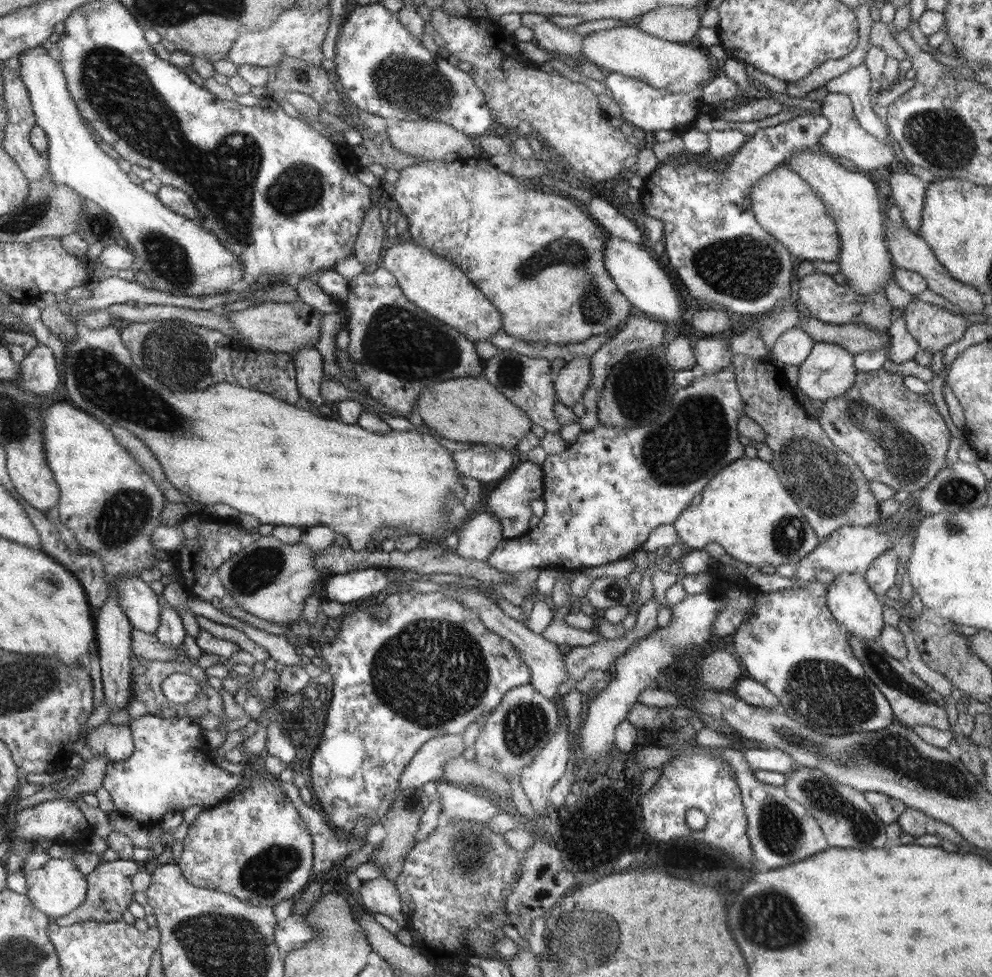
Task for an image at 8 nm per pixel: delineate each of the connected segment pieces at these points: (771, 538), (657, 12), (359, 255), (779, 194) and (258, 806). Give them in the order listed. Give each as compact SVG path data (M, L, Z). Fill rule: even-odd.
M739 458L725 467L710 486L706 485L699 505L689 505L681 516L673 522L680 545L684 548L703 549L710 542L718 542L732 558L747 565L763 567L780 564L798 564L817 548L818 538L813 526L810 526L804 512L793 493L781 482L776 468L767 461L755 458Z
M660 6L641 15L637 26L646 34L656 35L670 42L689 44L700 28L700 16L696 9Z
M378 203L371 206L364 215L356 242L354 243L354 258L363 265L378 263L382 242L387 238L386 227L380 220Z
M778 166L754 184L752 209L757 221L762 222L762 226L766 226L766 230L770 230L770 234L774 234L774 238L784 243L800 261L836 262L840 257L842 242L826 203L801 175L788 166Z
M262 773L250 782L247 788L244 788L238 794L233 795L226 802L221 802L214 807L206 808L202 811L198 818L192 822L187 831L186 839L184 839L184 852L180 858L178 866L182 867L184 876L188 882L193 886L201 887L202 889L214 890L223 894L228 894L235 897L242 902L253 903L254 906L274 906L282 900L298 897L304 886L310 882L310 876L312 876L312 838L308 828L306 827L305 820L302 820L301 812L294 812L294 806L292 801L286 798L286 793L280 789L280 782L278 776L268 775L262 777Z

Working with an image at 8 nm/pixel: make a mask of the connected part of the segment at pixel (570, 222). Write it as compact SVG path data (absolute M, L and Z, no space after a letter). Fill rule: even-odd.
M459 159L456 161L448 162L448 161L422 161L421 163L404 167L399 170L400 176L398 181L394 183L394 200L398 202L398 206L400 206L401 213L405 218L408 219L408 234L410 234L410 238L413 238L412 241L416 243L420 243L422 246L426 247L426 250L432 250L434 254L441 255L442 258L449 259L450 262L453 262L454 265L461 267L463 271L468 275L470 279L481 289L481 291L486 295L486 298L489 298L493 301L494 306L497 306L498 310L501 311L501 318L504 320L504 330L510 335L514 336L514 338L524 341L526 343L547 343L547 344L558 344L558 345L569 345L578 342L589 341L590 336L602 334L602 332L606 333L607 331L612 331L613 329L617 329L624 324L624 322L634 313L633 303L629 301L625 297L625 294L622 294L620 290L618 290L617 283L613 281L612 275L609 273L606 264L605 264L605 250L606 250L606 242L608 242L608 238L604 236L604 230L596 224L596 220L592 220L590 216L586 216L572 200L566 200L566 196L558 193L546 193L538 192L538 190L530 190L530 188L526 188L524 184L520 184L520 180L516 180L516 177L510 173L502 172L501 169L496 168L496 166L488 166L486 168L486 159L484 159L484 166L478 166L478 164L468 164L468 159L466 159L466 164L464 164L464 159ZM544 256L548 256L550 258L550 262L544 262Z

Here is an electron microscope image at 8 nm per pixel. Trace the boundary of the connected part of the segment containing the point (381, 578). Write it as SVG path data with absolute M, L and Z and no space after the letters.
M372 567L326 576L323 582L324 600L347 603L378 594L391 582L387 577L388 572L384 571Z

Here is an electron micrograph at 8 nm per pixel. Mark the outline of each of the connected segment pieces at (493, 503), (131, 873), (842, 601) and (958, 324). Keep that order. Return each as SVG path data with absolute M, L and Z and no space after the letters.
M526 461L520 464L510 476L501 481L491 492L488 492L486 510L489 510L496 518L501 519L501 529L505 540L518 538L530 530L528 523L532 518L533 510L529 502L530 500L542 498L545 486L544 472L538 464Z
M114 860L114 862L101 861L91 874L86 876L89 880L89 895L84 904L74 909L68 917L54 920L59 924L70 924L78 920L94 920L96 922L110 922L122 919L123 912L134 900L133 878L140 872L141 864L133 860Z
M846 572L838 574L832 584L828 585L828 605L834 619L842 623L848 636L851 634L854 638L865 638L866 640L878 640L881 636L882 629L885 628L883 621L883 605L884 601L878 596L869 585L864 581L862 574L848 574Z
M919 299L911 301L900 313L905 318L907 332L930 354L962 339L967 326L972 324L960 314Z

